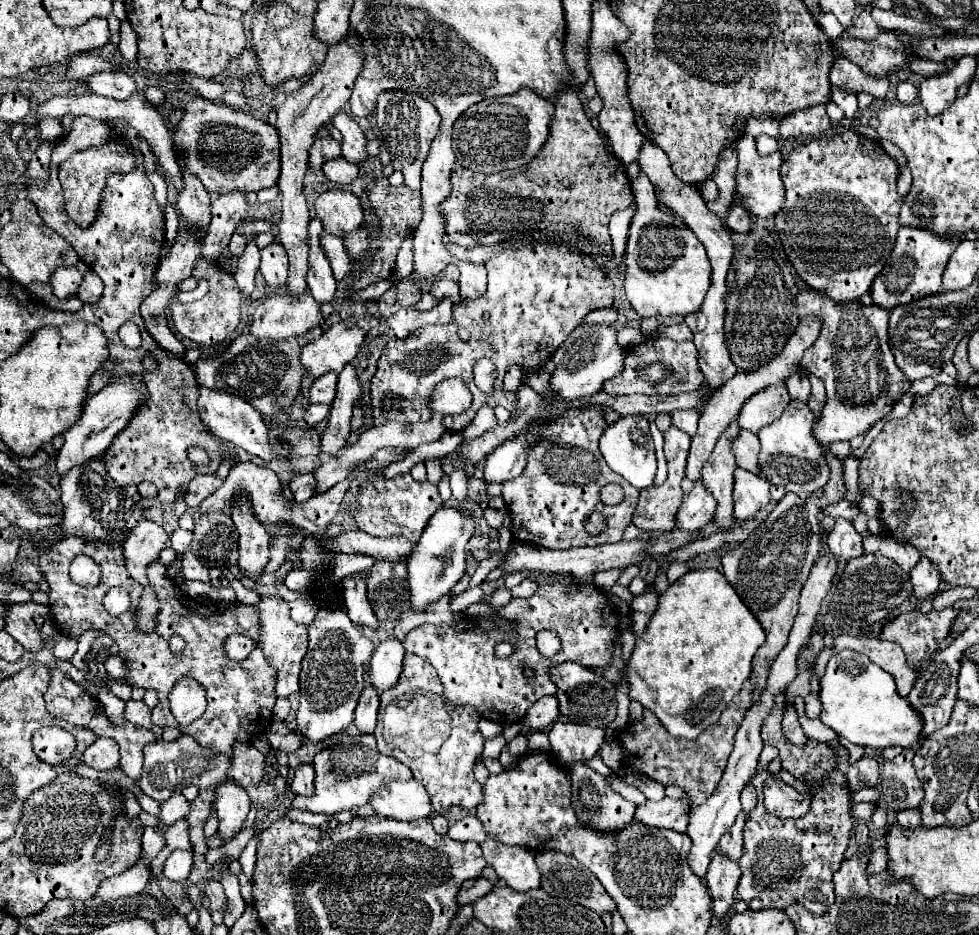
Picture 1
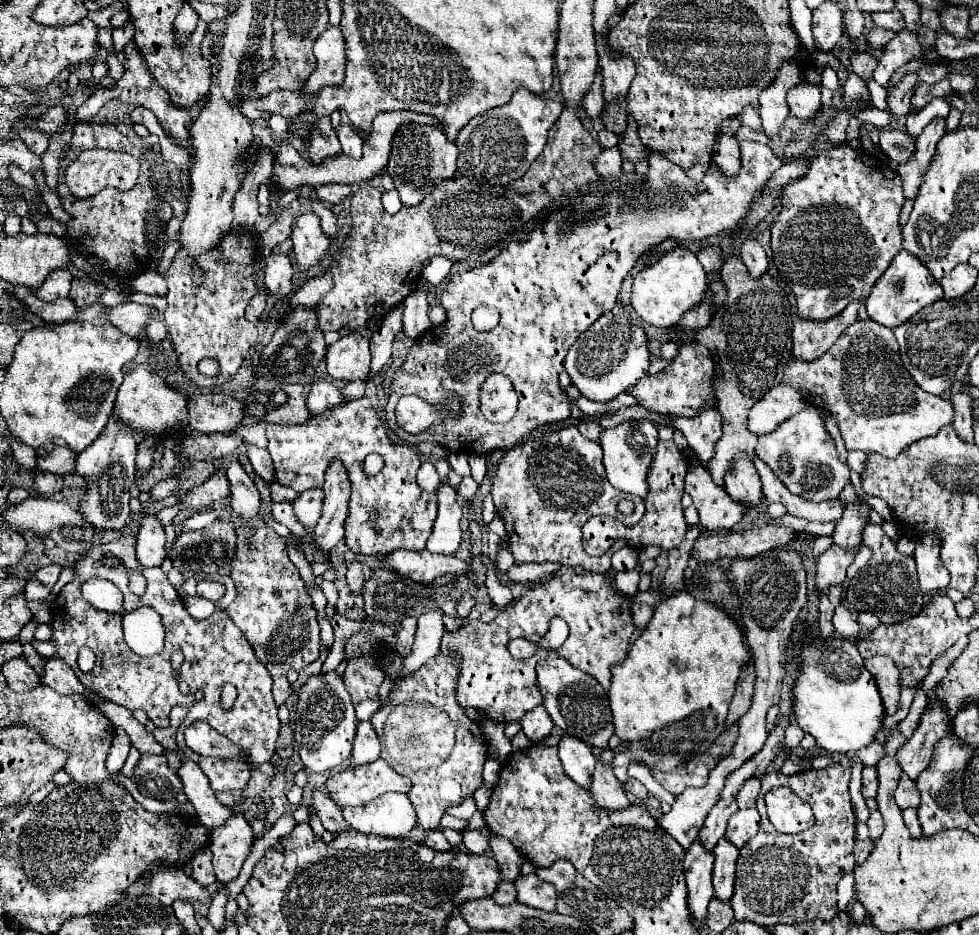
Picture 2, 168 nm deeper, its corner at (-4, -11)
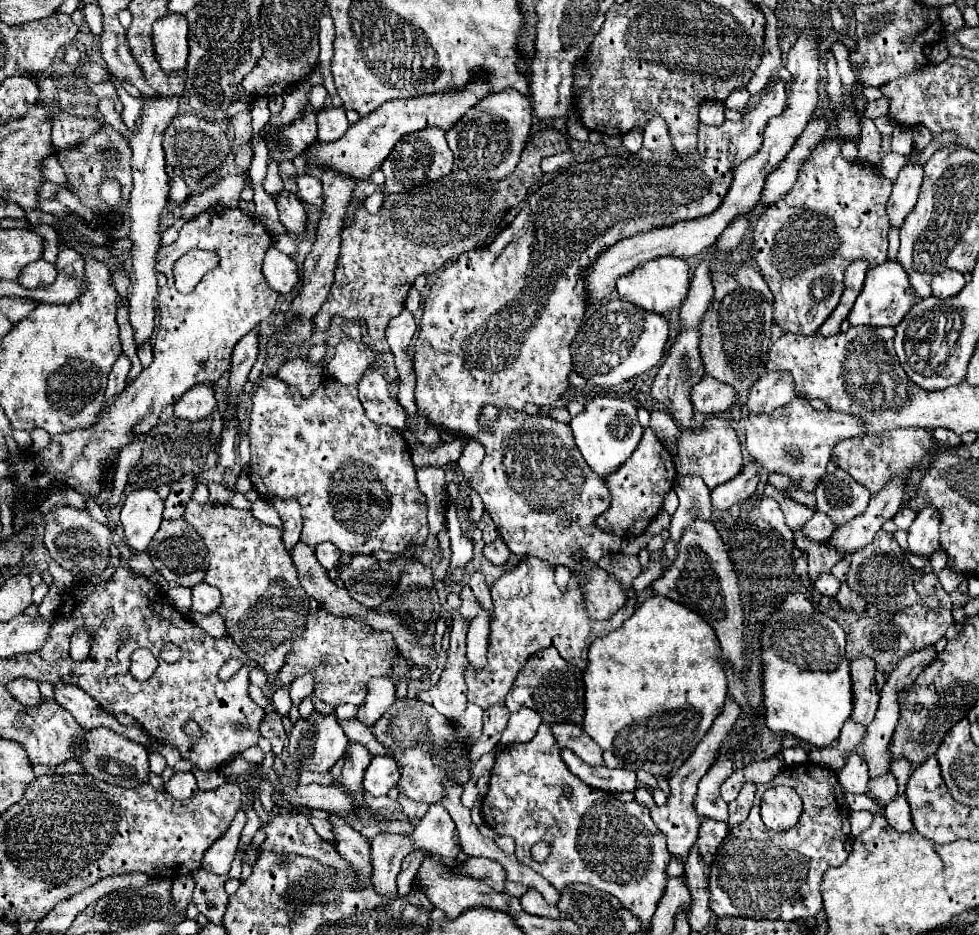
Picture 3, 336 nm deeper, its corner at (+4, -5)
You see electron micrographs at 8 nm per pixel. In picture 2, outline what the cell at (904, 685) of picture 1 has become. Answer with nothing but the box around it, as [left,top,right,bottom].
[864,656,900,716]

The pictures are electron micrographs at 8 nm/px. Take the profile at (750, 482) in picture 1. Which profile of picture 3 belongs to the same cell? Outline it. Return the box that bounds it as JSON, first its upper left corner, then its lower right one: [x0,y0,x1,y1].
[678,418,742,490]

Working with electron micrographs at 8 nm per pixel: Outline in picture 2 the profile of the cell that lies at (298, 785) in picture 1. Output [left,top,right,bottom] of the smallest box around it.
[312,790,348,832]

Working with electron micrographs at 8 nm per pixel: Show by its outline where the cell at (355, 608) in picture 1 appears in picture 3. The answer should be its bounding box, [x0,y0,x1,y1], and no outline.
[314,542,342,570]

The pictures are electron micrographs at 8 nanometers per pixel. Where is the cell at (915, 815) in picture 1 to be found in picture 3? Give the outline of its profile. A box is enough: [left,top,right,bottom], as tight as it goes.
[884,796,912,832]

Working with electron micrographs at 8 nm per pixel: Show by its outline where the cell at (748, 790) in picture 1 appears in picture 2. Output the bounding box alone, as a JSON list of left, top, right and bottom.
[736,778,760,808]

